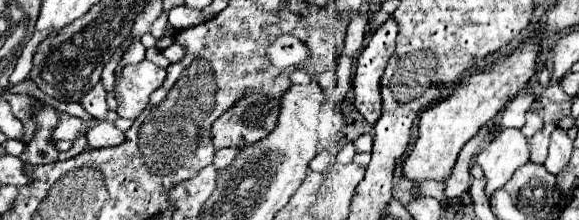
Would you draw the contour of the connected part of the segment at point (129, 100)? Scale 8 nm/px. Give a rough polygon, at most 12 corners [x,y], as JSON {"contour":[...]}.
{"contour":[[125,65],[115,81],[117,115],[135,119],[161,87],[165,69]]}

